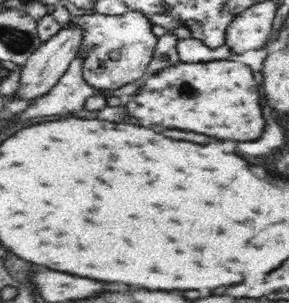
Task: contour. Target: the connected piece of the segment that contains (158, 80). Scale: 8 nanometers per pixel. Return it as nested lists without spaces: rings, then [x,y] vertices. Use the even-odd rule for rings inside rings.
[[[231,60],[200,63],[180,63],[150,77],[140,93],[130,99],[128,113],[140,119],[140,125],[164,125],[172,129],[186,129],[218,139],[256,141],[266,131],[266,117],[262,113],[262,87],[252,75],[252,69]]]

